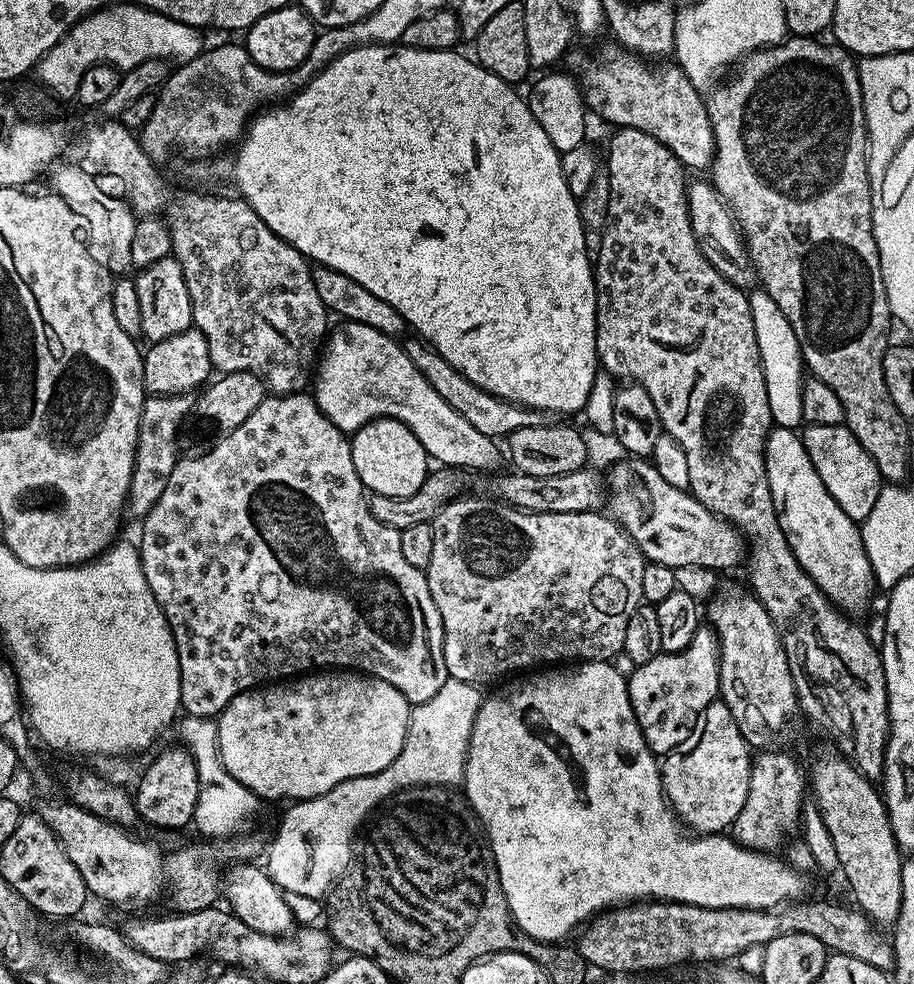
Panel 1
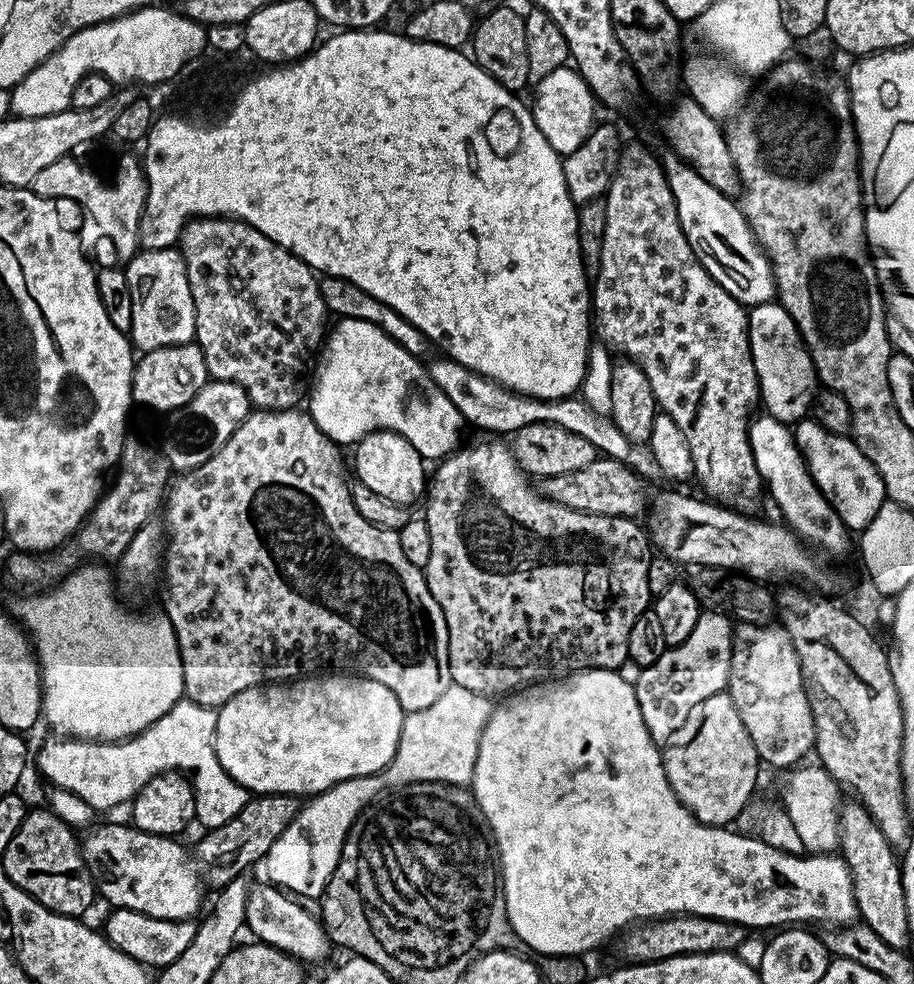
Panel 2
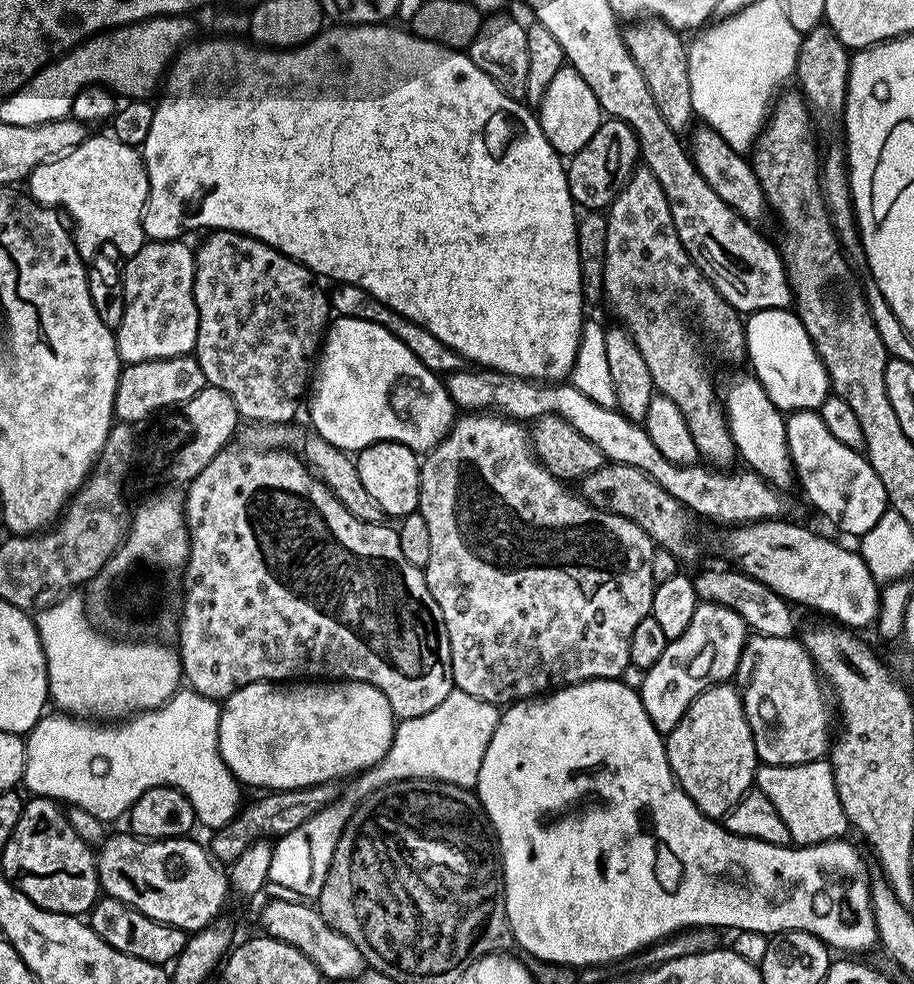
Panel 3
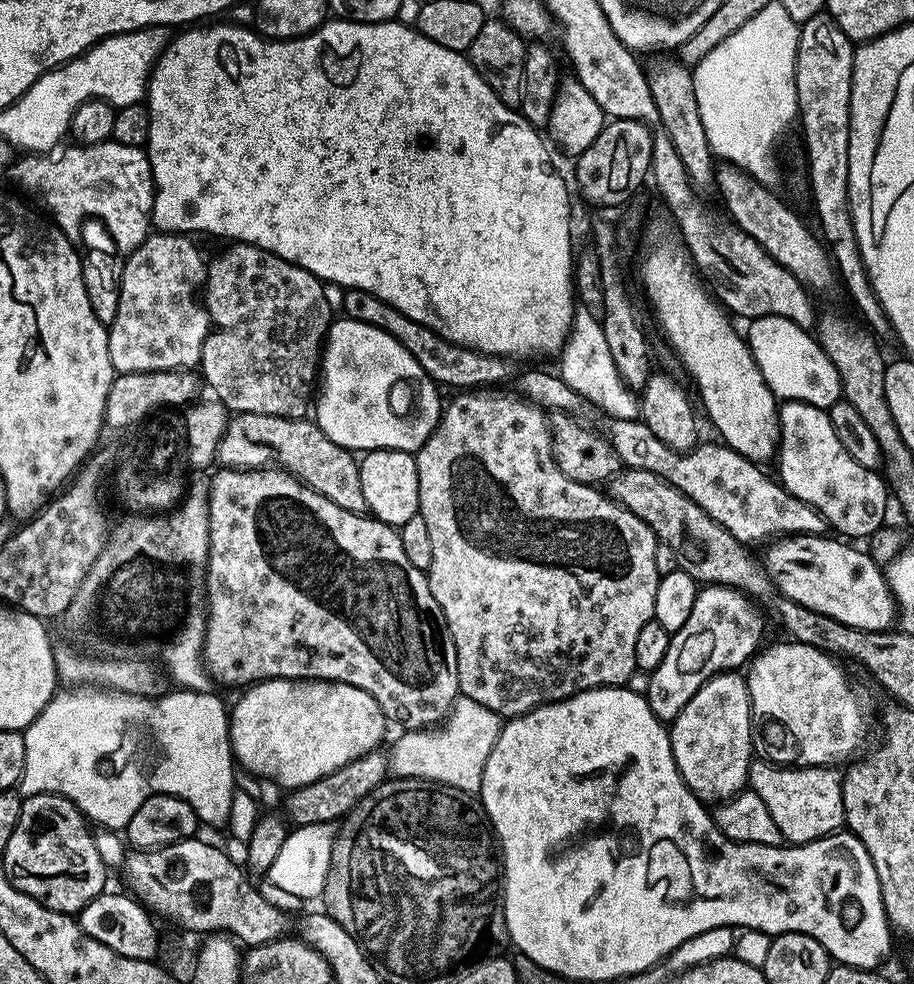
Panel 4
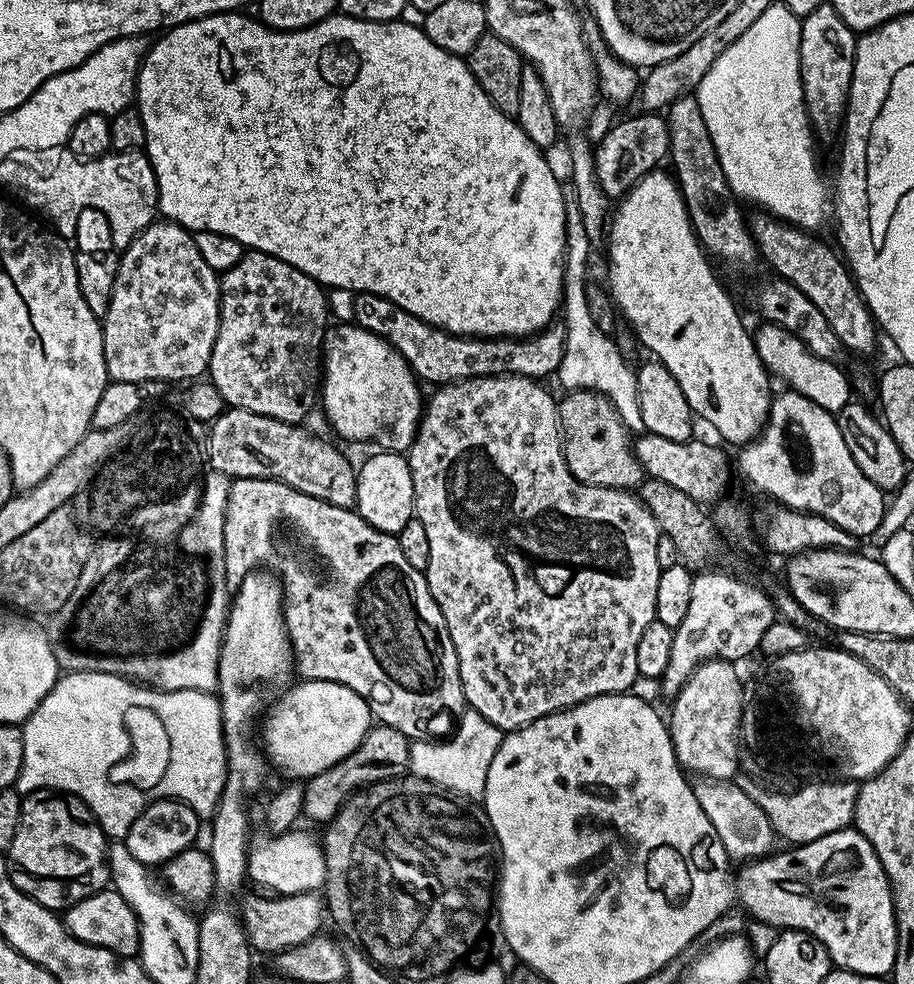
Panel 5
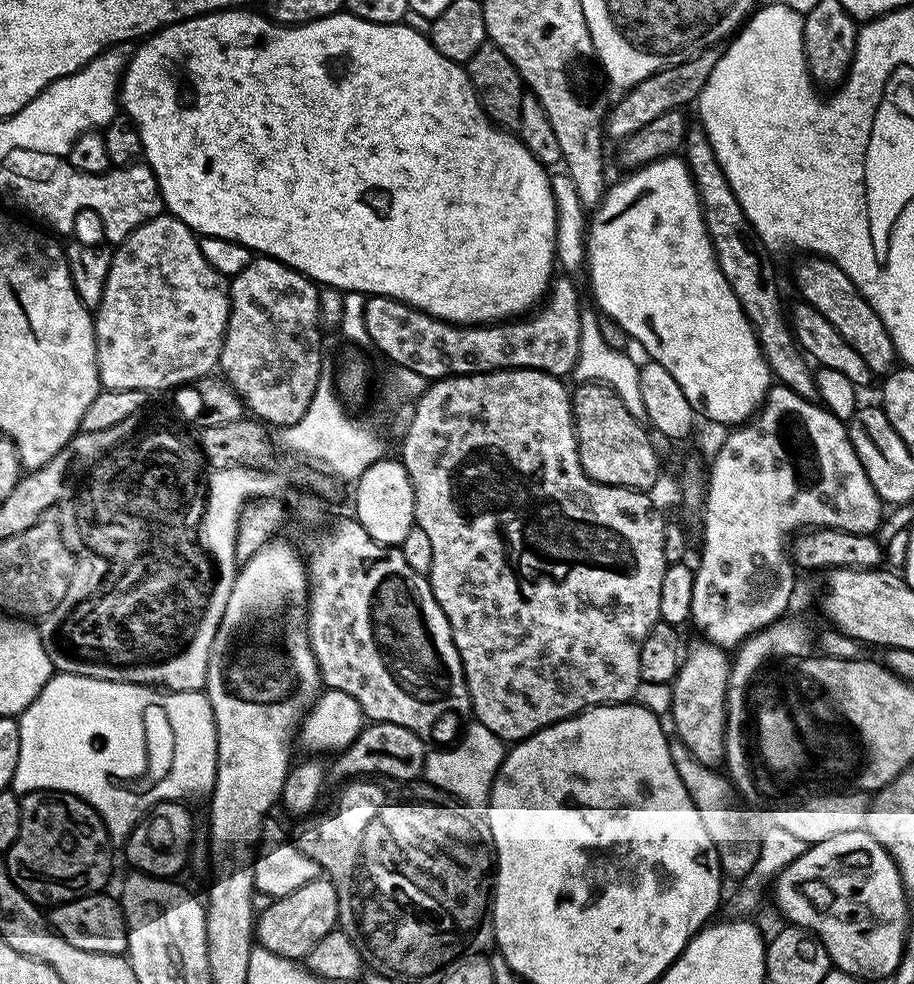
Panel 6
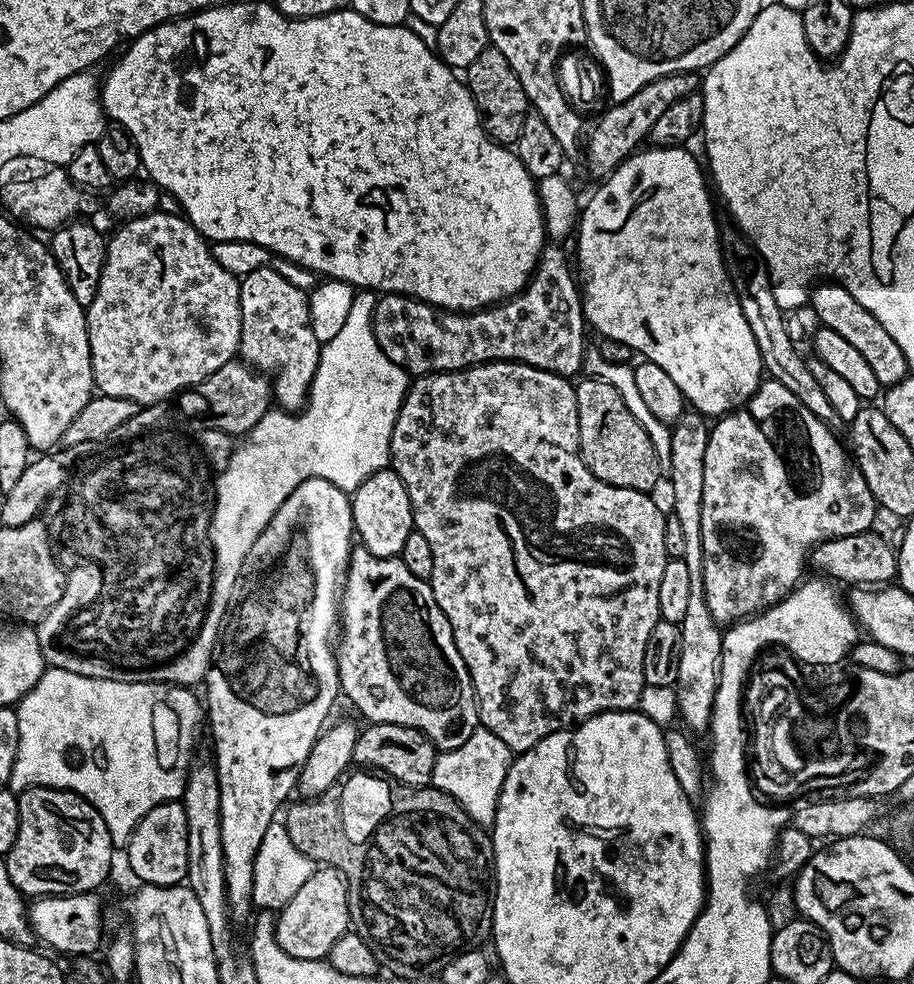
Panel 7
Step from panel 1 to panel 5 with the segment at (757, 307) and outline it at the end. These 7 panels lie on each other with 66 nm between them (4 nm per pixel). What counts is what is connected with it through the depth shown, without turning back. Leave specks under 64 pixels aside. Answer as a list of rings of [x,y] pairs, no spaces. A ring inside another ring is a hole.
[[[764,322],[761,325],[761,328],[754,332],[756,349],[764,367],[775,379],[777,376],[778,379],[785,380],[788,383],[785,385],[791,391],[810,398],[810,402],[822,406],[822,410],[827,412],[838,413],[842,406],[849,404],[854,396],[854,388],[850,383],[850,376],[848,380],[847,374],[839,368],[839,363],[818,358],[813,352],[806,350],[806,346],[797,336],[776,324]]]

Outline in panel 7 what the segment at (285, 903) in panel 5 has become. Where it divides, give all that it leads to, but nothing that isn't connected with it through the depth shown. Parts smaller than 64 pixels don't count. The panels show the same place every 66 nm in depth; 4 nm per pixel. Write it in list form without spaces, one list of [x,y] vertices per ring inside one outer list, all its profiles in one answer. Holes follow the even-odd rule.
[[[320,866],[313,871],[310,878],[306,878],[306,886],[286,902],[286,906],[279,909],[274,920],[274,935],[278,946],[290,954],[290,958],[302,958],[303,960],[324,960],[329,950],[342,938],[350,928],[350,906],[348,905],[349,881],[337,868]]]

